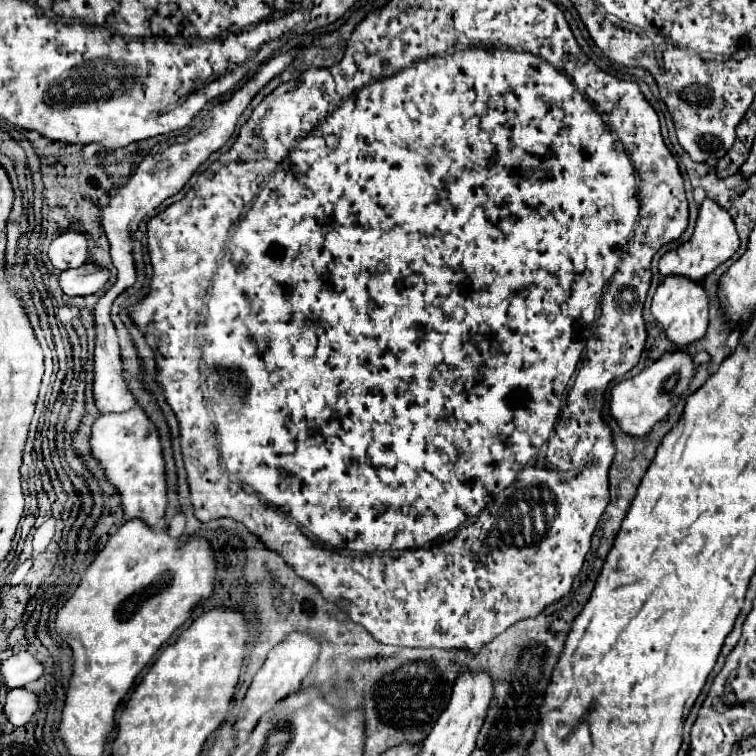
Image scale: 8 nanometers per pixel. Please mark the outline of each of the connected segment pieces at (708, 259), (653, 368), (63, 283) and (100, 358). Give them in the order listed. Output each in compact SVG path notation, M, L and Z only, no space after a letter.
M707 198L699 210L699 218L697 218L691 240L685 242L681 248L665 254L659 260L659 272L663 278L673 274L673 276L685 276L693 282L701 282L717 266L727 262L737 252L737 248L739 248L739 236L737 236L737 230L735 230L735 224L733 224L729 212L719 208L719 204L715 204L713 200Z
M685 352L663 354L657 362L653 362L635 378L623 380L613 386L609 414L611 418L615 418L615 422L625 434L645 436L647 432L651 432L655 424L667 418L669 410L679 402L679 396L687 390L693 376L695 376L695 366L693 366L691 356L687 356Z
M83 264L59 274L59 288L67 296L89 296L105 286L109 272L97 264Z
M95 320L95 356L93 356L93 400L99 414L121 414L135 406L133 394L123 384L119 340L115 326L99 332Z

